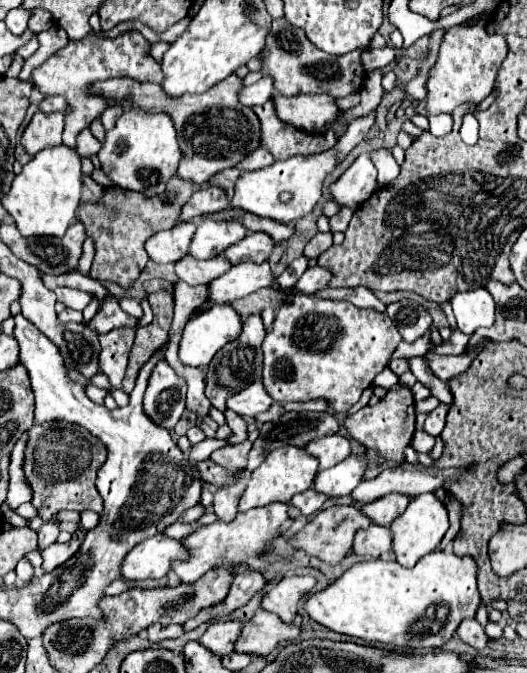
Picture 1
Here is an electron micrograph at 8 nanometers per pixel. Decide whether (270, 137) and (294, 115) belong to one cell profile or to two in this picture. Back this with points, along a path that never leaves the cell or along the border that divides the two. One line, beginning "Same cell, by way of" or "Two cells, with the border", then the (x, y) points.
Two cells, with the border (272, 100), (277, 117), (283, 123), (286, 123), (286, 126), (293, 126), (310, 134), (321, 134), (326, 128), (332, 127)

